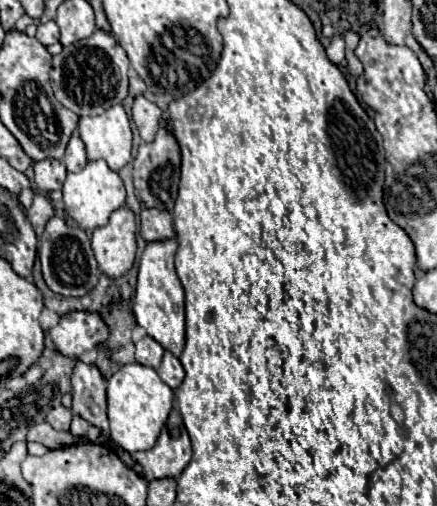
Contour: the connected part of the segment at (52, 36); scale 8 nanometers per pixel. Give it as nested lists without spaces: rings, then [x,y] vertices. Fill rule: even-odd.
[[[47,21],[47,23],[39,25],[35,37],[37,37],[45,47],[57,43],[57,41],[59,41],[59,27],[57,27],[57,23],[55,23],[55,21]]]

